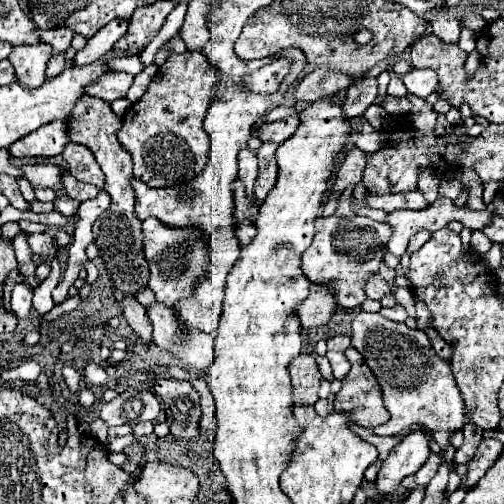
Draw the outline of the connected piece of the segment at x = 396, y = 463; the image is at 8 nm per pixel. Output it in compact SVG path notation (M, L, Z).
M415 430L401 438L401 442L389 452L389 458L383 462L377 474L379 498L391 496L405 476L415 474L425 464L425 460L431 454L429 442L431 434L425 430Z

